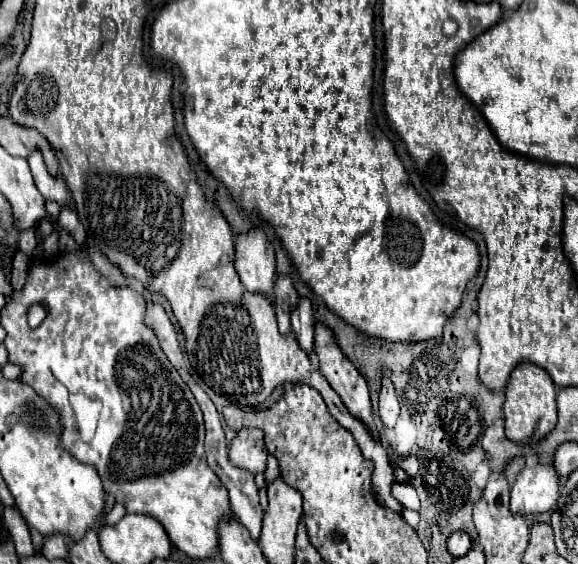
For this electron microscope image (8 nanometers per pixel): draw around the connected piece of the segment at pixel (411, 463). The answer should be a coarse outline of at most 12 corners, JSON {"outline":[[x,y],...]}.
{"outline":[[416,455],[392,459],[392,467],[416,475],[420,469]]}

